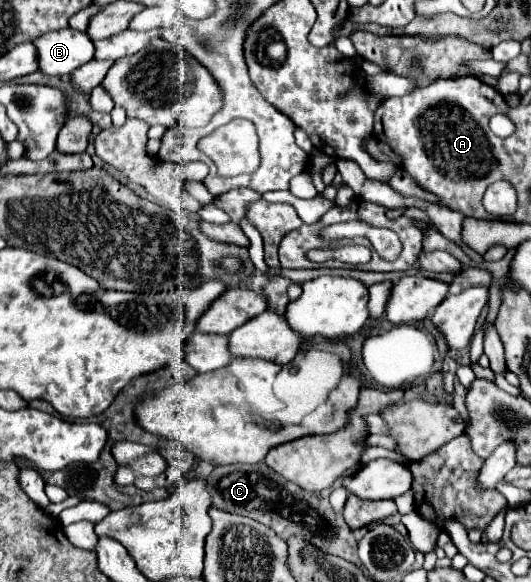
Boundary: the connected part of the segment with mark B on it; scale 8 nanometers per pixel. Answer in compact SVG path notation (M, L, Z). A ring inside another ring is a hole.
M71 27L49 31L33 41L39 51L39 67L45 75L67 75L95 55L95 43L85 31Z

